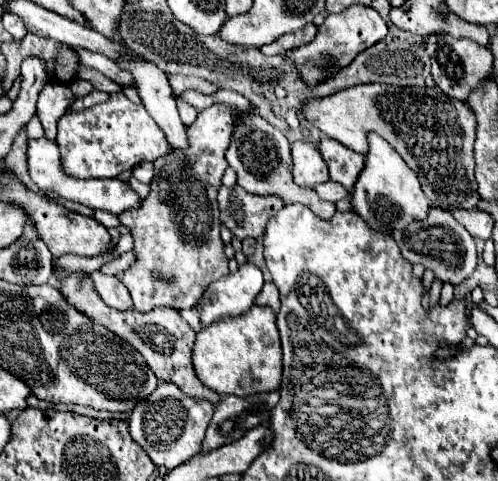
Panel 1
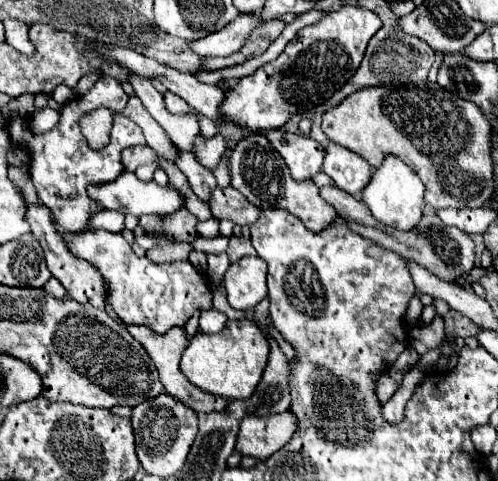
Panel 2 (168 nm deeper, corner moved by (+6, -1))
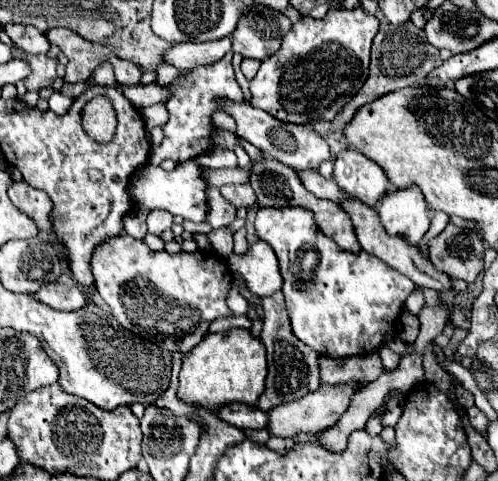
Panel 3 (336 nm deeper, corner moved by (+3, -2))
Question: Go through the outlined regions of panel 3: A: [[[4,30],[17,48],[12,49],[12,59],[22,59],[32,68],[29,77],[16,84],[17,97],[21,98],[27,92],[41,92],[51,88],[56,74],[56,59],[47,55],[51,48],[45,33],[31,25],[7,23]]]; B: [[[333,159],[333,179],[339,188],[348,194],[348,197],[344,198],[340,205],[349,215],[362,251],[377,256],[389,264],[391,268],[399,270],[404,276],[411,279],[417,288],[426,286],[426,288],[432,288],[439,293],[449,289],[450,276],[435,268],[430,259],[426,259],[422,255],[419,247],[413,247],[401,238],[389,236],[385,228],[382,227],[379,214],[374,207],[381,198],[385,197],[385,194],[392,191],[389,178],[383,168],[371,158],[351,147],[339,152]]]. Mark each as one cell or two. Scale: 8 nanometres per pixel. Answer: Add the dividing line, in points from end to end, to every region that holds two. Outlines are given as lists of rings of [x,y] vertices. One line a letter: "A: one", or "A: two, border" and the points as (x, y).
A: two, border (17, 48), (26, 54), (46, 54)
B: two, border (348, 196), (356, 197), (373, 207)

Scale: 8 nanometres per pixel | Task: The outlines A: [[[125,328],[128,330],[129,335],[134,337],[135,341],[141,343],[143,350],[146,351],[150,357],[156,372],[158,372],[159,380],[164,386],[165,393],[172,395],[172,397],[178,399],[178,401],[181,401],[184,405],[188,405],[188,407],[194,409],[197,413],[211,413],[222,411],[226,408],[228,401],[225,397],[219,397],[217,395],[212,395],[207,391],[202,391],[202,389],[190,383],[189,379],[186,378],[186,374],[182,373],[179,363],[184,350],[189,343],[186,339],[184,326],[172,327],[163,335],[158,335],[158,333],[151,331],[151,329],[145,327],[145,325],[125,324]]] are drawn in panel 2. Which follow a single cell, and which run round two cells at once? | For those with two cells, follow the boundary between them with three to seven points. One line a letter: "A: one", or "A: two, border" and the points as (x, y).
A: one

